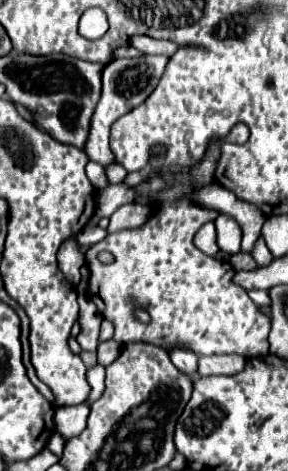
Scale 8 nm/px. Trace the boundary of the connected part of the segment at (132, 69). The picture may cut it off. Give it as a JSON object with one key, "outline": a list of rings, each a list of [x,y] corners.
{"outline":[[[131,37],[129,41],[135,49],[139,49],[141,53],[155,53],[155,55],[141,55],[141,57],[133,57],[133,59],[115,59],[109,65],[103,67],[103,89],[101,89],[101,99],[97,103],[97,109],[91,117],[91,129],[89,129],[89,137],[87,137],[87,145],[85,145],[85,153],[91,161],[97,161],[105,167],[105,175],[107,181],[123,181],[127,171],[119,165],[113,163],[113,153],[109,149],[109,129],[113,125],[113,121],[117,121],[121,115],[129,113],[131,109],[135,109],[137,105],[141,105],[157,87],[165,65],[167,65],[167,57],[171,57],[177,51],[177,45],[173,41],[151,39],[151,37]]]}

